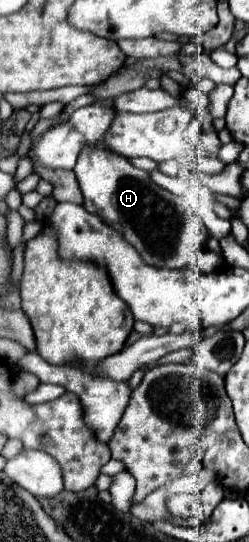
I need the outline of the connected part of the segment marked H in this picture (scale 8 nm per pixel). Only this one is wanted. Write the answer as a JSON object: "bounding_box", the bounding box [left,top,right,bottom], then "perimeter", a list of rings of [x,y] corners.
{"bounding_box":[74,146,210,268],"perimeter":[[[86,146],[74,166],[74,174],[84,196],[84,208],[120,232],[120,236],[140,252],[146,264],[154,268],[188,268],[190,256],[206,248],[210,232],[202,216],[182,198],[156,186],[148,172],[134,168],[128,158]]]}

